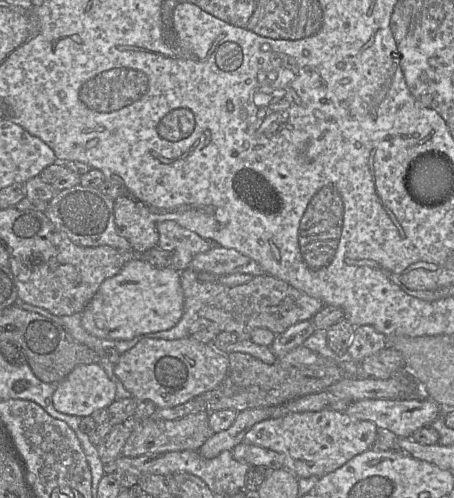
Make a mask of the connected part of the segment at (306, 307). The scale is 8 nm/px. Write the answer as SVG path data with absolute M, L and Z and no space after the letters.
M264 274L224 290L208 301L197 316L216 323L220 331L236 334L239 340L250 340L252 331L257 328L266 328L274 334L280 334L298 322L311 320L323 306L324 303L319 299Z

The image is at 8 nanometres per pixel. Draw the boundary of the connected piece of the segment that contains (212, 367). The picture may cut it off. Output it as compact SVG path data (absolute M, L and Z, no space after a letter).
M189 337L176 340L144 338L120 354L118 362L114 364L114 373L125 389L138 401L150 400L157 409L160 409L184 404L200 394L214 389L224 379L228 364L227 354L216 350L210 343L202 343Z

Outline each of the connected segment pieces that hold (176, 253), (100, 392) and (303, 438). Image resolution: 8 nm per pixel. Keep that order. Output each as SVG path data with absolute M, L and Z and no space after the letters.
M173 220L157 222L156 229L159 234L157 247L169 253L171 266L178 272L189 267L197 254L206 252L213 246L212 242Z
M99 363L76 366L53 393L55 409L78 417L106 409L116 399L116 386Z
M335 410L286 413L269 417L254 424L242 442L260 446L282 456L283 468L297 478L321 478L374 447L379 428L370 421L351 418L345 412Z

